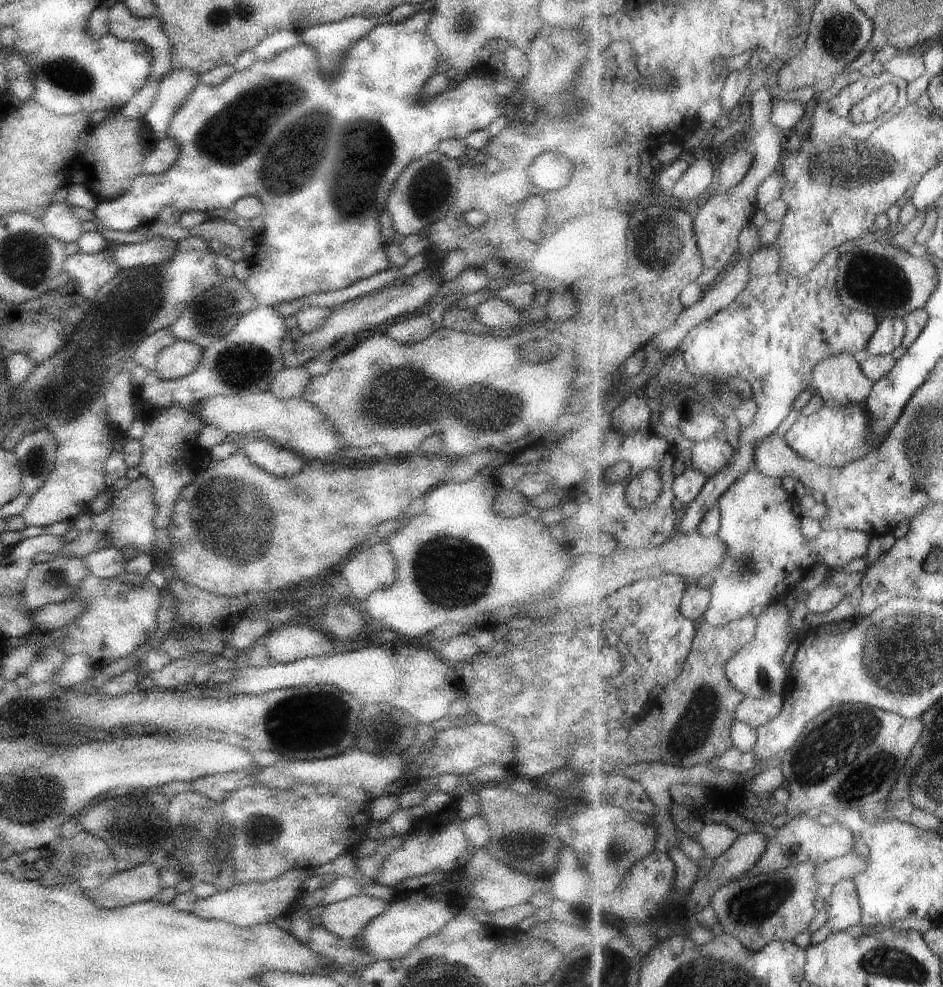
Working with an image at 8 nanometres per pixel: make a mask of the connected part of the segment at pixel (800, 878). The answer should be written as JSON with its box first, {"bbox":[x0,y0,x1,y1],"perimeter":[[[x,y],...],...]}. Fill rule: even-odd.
{"bbox":[711,862,822,950],"perimeter":[[[804,862],[790,868],[768,872],[754,878],[736,879],[728,883],[712,898],[711,906],[719,917],[724,932],[738,938],[742,944],[762,950],[774,941],[794,941],[798,934],[806,932],[814,922],[818,908],[814,906],[818,898],[818,889],[822,884],[816,882],[816,870],[820,862]]]}

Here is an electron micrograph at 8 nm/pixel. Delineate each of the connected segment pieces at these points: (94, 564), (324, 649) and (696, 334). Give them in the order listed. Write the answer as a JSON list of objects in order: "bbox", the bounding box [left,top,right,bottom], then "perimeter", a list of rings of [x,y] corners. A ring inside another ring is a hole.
[{"bbox":[86,546,129,579],"perimeter":[[[112,546],[94,551],[86,557],[91,574],[104,579],[116,578],[126,571],[129,560],[122,550]]]},{"bbox":[264,624,336,664],"perimeter":[[[290,624],[290,626],[284,625],[269,631],[264,642],[272,662],[288,664],[306,657],[328,656],[334,653],[336,641],[330,640],[328,636],[331,635],[311,626]]]},{"bbox":[674,250,881,538],"perimeter":[[[833,250],[812,272],[804,276],[786,276],[786,274],[778,273],[752,277],[748,288],[730,306],[697,326],[680,344],[679,351],[686,358],[690,372],[698,378],[718,375],[718,378],[714,378],[716,384],[720,384],[721,379],[724,383],[730,376],[742,376],[744,380],[748,380],[758,402],[758,414],[750,424],[741,427],[739,446],[736,448],[732,462],[724,470],[720,470],[716,476],[713,476],[701,495],[684,509],[680,528],[674,534],[674,538],[698,531],[708,516],[708,512],[719,504],[722,496],[742,476],[746,476],[752,468],[756,467],[758,444],[773,435],[780,428],[780,424],[786,420],[786,417],[790,416],[796,398],[805,390],[811,391],[814,382],[814,369],[822,360],[841,354],[849,354],[860,360],[869,356],[870,340],[874,338],[878,327],[881,326],[881,321],[878,320],[876,314],[850,308],[842,300],[841,289],[838,288],[842,256],[844,256],[842,250]]]}]

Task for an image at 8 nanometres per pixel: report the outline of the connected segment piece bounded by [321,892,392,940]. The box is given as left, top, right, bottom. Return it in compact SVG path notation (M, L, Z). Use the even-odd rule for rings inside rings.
M362 892L324 907L322 926L340 939L354 939L374 918L390 908L392 902Z

